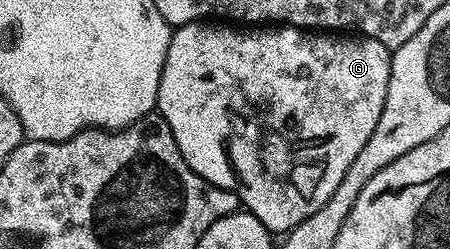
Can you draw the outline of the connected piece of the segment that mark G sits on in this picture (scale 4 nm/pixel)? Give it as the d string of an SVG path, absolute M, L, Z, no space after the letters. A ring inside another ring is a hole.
M202 20L176 27L169 35L169 47L159 80L156 109L161 117L167 120L175 136L175 144L179 144L179 152L183 160L187 160L191 169L200 178L219 188L234 190L240 205L250 214L254 214L270 232L293 230L303 220L307 220L307 216L319 212L319 208L323 208L327 200L331 200L335 188L339 188L339 180L343 180L343 172L351 168L351 160L355 160L355 156L359 156L359 152L363 149L363 144L371 140L371 132L375 132L375 124L379 124L379 116L383 112L389 83L390 47L374 38L364 36L336 38L333 34L336 33L314 32L309 28L284 24L265 24L260 28L238 28L233 24L218 24L213 20Z

